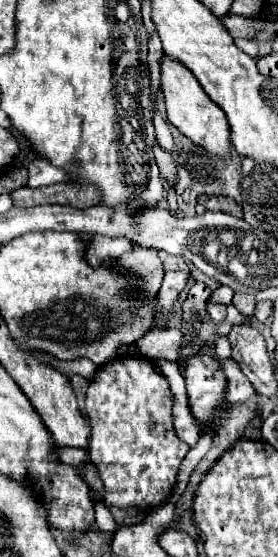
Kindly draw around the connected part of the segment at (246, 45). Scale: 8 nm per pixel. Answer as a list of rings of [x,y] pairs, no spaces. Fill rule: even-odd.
[[[236,38],[234,40],[234,44],[242,50],[242,52],[246,52],[248,56],[252,56],[254,60],[258,60],[258,58],[262,58],[262,54],[260,54],[260,48],[258,48],[258,44],[254,42],[254,40],[246,40],[246,38]]]

